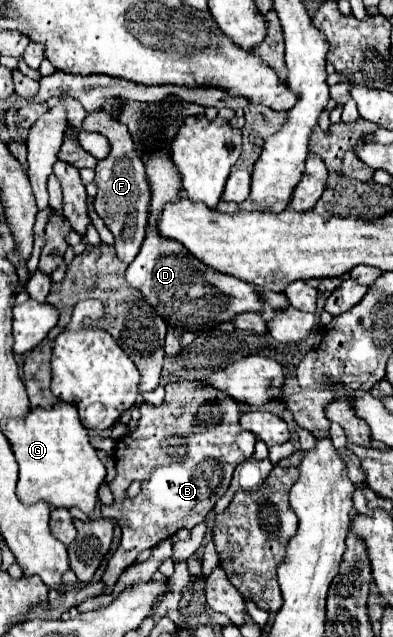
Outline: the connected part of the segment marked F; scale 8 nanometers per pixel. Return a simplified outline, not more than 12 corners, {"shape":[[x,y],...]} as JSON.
{"shape":[[106,112],[82,128],[110,154],[96,164],[96,214],[130,264],[144,240],[150,186],[126,124]]}

